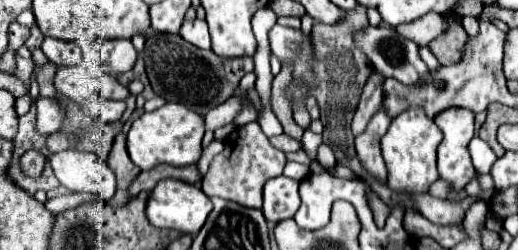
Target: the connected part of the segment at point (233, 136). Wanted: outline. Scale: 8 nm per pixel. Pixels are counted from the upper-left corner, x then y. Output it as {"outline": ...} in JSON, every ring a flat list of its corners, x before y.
{"outline":[[249,122,245,126,239,126,235,128,227,138,225,138,225,150,219,152,201,186,203,186,203,192,213,198,223,198,223,200,231,200,231,202,237,202,245,208,261,208,261,194,263,194,263,184,273,178,273,176,279,176,283,172,283,166,285,166,285,154,277,148,273,148,267,140,267,136,261,132,259,124,257,122]]}

